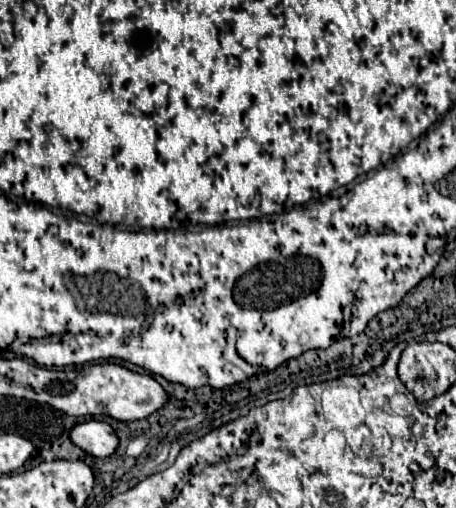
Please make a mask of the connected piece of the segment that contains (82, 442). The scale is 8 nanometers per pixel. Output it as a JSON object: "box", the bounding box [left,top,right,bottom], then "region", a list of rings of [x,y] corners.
{"box":[71,419,119,459],"region":[[[95,419],[75,425],[71,429],[71,441],[87,455],[93,455],[99,459],[111,457],[119,447],[119,439],[111,429],[111,425]]]}

